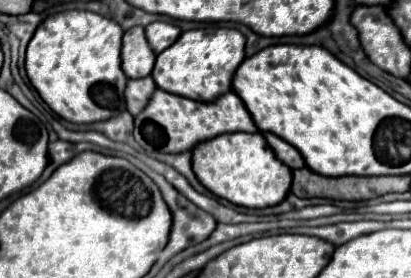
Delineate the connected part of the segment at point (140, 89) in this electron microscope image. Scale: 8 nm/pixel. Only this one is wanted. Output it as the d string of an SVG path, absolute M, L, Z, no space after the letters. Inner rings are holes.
M143 77L143 79L135 79L127 83L125 89L125 101L127 101L127 111L135 117L143 111L143 107L147 105L147 101L151 99L151 93L155 93L157 85L153 81L153 77Z

